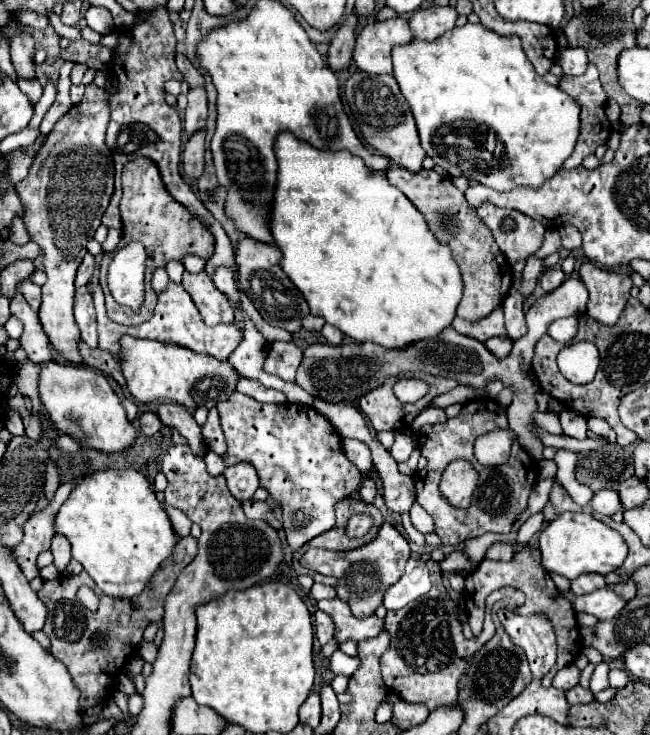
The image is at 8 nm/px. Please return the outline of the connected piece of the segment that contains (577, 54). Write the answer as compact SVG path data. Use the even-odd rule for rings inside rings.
M560 49L556 61L564 69L564 75L582 75L586 71L588 57L584 49Z

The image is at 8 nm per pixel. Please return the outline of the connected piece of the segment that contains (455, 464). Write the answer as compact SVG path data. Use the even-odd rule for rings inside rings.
M456 459L443 471L439 489L454 507L468 507L476 479L476 469L468 461Z

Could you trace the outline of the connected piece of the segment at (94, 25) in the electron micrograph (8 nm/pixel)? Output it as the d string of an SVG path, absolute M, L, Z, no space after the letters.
M91 6L85 13L87 25L100 35L110 33L114 28L111 13L105 7Z

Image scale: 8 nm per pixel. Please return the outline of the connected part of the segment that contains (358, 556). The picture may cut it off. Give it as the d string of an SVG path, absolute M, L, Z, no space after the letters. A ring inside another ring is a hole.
M384 523L378 539L374 539L370 545L364 545L356 551L328 551L328 549L308 549L300 557L300 565L312 571L318 571L322 575L334 575L338 579L336 595L344 599L354 615L372 615L378 605L382 605L382 595L386 587L396 583L400 575L404 575L404 565L410 557L410 545L406 537L392 525Z

